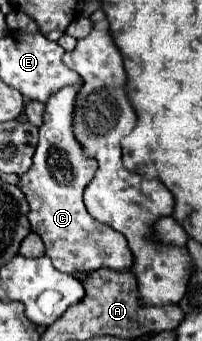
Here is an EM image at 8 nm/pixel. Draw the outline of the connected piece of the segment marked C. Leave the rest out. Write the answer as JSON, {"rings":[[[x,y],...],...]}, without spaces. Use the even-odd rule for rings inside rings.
{"rings":[[[68,85],[68,87],[62,87],[60,91],[56,91],[46,101],[44,123],[40,127],[40,139],[38,139],[38,147],[34,153],[34,163],[24,175],[20,175],[18,187],[22,189],[22,193],[26,195],[26,199],[30,203],[30,213],[28,213],[30,227],[44,241],[46,255],[52,259],[52,263],[58,271],[72,273],[76,277],[86,275],[88,271],[96,271],[100,267],[112,267],[116,271],[126,271],[132,267],[132,253],[126,243],[126,237],[110,227],[104,227],[102,223],[96,223],[96,219],[90,217],[90,213],[86,211],[84,201],[82,201],[82,193],[84,193],[86,185],[92,181],[92,175],[96,171],[94,169],[96,161],[84,157],[80,143],[76,143],[76,137],[72,135],[72,113],[74,113],[76,93],[78,93],[78,87]]]}

